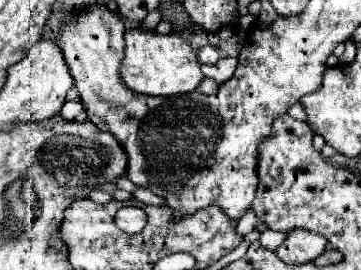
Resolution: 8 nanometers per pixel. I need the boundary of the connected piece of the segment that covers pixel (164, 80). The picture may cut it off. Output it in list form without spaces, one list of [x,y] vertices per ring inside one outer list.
[[[127,30],[125,42],[127,44],[125,44],[125,58],[121,62],[121,78],[127,88],[139,94],[149,94],[149,96],[187,94],[187,92],[193,92],[205,76],[217,80],[219,84],[227,82],[237,68],[237,58],[221,58],[213,66],[201,66],[193,48],[179,34],[161,36],[157,32]]]

